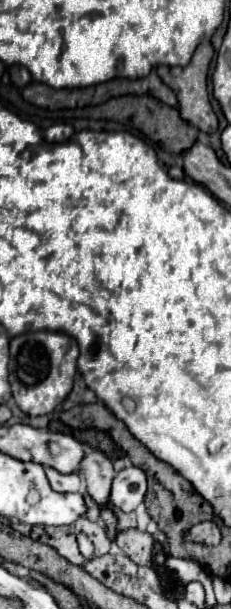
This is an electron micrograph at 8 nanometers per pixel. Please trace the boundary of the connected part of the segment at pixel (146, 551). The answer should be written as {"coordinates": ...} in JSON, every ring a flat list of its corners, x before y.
{"coordinates":[[138,529,120,531,116,537,116,545,136,563,136,565,148,565,154,551,154,539,150,533,142,533]]}

